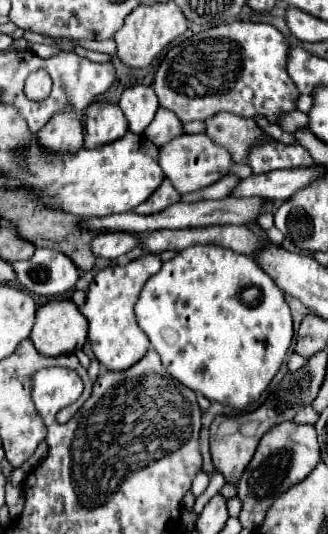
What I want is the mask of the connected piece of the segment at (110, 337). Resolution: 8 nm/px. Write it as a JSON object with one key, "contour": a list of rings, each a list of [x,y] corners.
{"contour":[[[143,255],[123,267],[105,267],[91,281],[87,301],[81,311],[89,321],[89,343],[103,371],[125,371],[127,367],[133,367],[133,363],[137,363],[149,351],[149,339],[135,321],[134,305],[145,281],[159,269],[159,255]]]}

